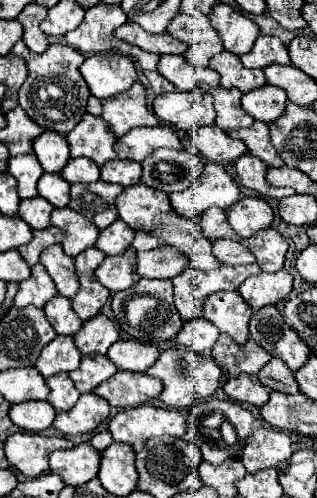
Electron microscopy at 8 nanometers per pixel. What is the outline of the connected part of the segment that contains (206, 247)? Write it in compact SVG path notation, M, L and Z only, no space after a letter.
M132 185L132 187L126 187L118 197L116 197L116 209L118 209L118 215L124 223L128 223L132 229L142 229L142 231L148 231L148 233L154 233L158 239L162 239L166 245L172 245L176 247L178 251L186 253L188 259L190 259L190 267L196 267L196 269L216 269L220 267L218 259L212 255L212 243L202 235L202 229L200 229L200 223L198 221L192 221L192 219L184 219L180 215L176 215L170 207L170 199L164 191L158 191L158 189L152 189L148 185Z

